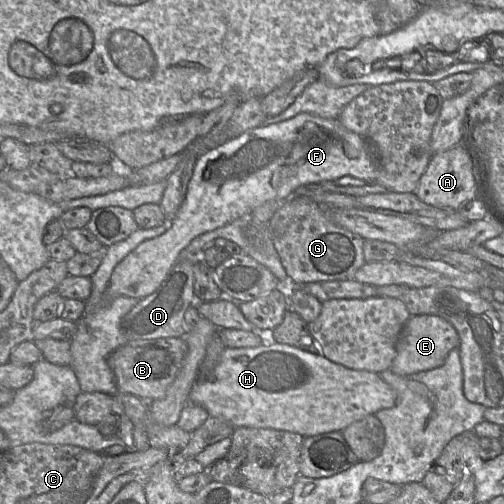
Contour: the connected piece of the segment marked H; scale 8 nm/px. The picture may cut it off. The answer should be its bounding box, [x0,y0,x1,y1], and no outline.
[188,341,396,437]

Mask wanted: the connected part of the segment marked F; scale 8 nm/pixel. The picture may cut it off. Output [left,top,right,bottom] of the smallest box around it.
[102,113,377,304]

